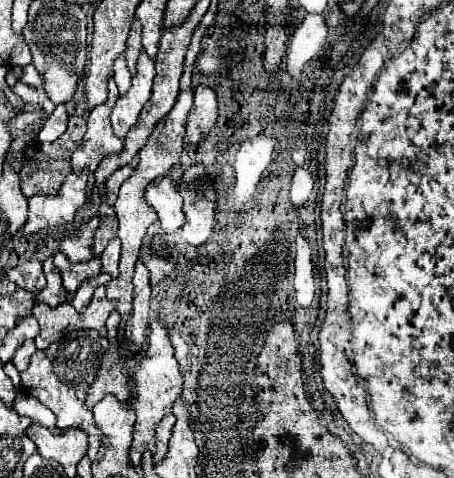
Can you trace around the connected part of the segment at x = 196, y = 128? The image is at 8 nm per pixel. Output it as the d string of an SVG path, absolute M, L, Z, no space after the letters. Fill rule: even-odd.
M198 86L194 90L194 104L186 122L186 142L194 142L196 138L204 138L216 124L218 104L216 94L208 86Z

